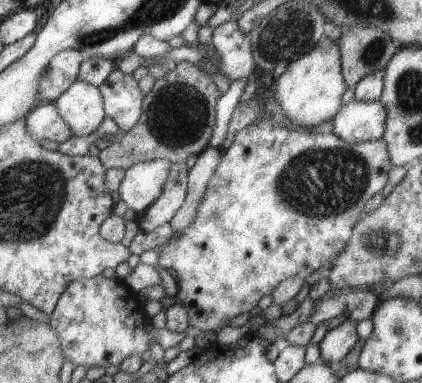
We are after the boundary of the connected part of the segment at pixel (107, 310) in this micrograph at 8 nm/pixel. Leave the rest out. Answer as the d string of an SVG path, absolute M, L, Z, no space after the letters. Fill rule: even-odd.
M102 275L69 283L50 316L51 326L59 335L65 361L72 361L76 367L119 365L132 354L142 355L149 349L148 345L158 343L166 350L178 345L186 335L196 333L190 326L183 332L153 328L138 293L132 291L122 279Z

